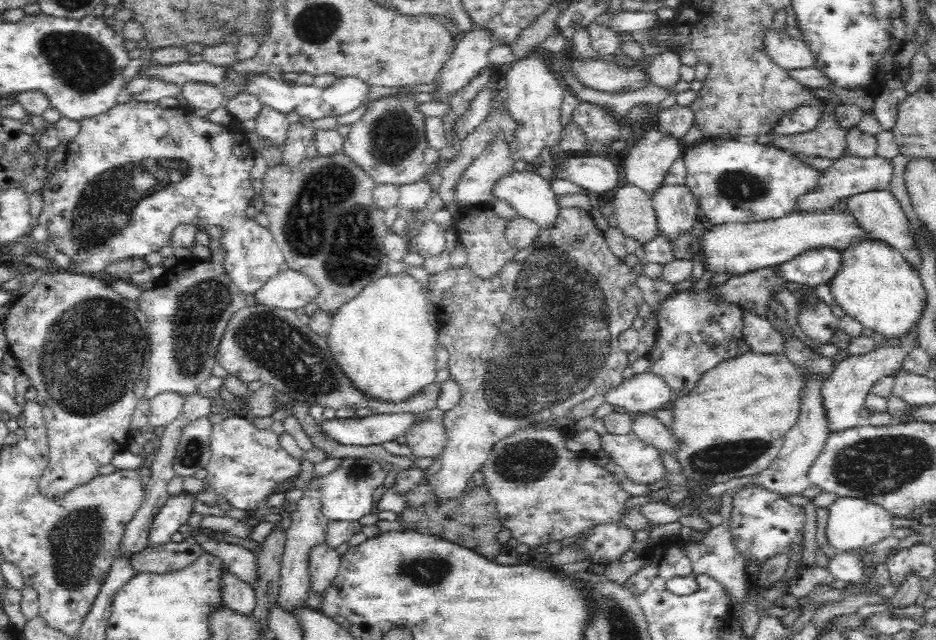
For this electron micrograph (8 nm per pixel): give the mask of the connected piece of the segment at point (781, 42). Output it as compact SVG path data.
M770 29L765 36L765 45L769 57L786 71L812 67L816 60L806 41L792 38L782 30Z

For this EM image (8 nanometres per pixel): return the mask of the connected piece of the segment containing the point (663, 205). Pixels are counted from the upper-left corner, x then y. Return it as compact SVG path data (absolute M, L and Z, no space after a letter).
M662 185L650 197L657 219L657 236L670 242L681 234L693 232L692 226L701 213L688 185Z

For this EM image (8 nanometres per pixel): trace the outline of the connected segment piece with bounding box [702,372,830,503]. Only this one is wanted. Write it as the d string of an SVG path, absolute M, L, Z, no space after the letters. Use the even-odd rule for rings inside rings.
M805 372L805 374L805 378L807 378L807 385L801 392L800 414L796 424L793 424L790 427L790 430L786 433L786 438L784 439L780 452L778 452L778 456L776 456L776 458L770 462L770 466L762 470L760 474L740 476L740 478L732 478L732 480L729 480L728 482L718 482L718 484L712 484L712 486L709 486L707 490L705 490L702 494L702 497L709 498L709 503L710 498L712 502L726 492L733 492L742 486L750 486L751 484L759 485L764 487L766 490L769 490L770 492L778 493L780 497L790 496L790 494L802 494L806 488L812 486L810 479L808 478L808 471L809 468L813 466L814 460L816 460L818 455L822 452L823 446L825 445L825 440L830 434L830 431L828 431L828 419L826 419L826 415L824 415L824 407L822 407L821 403L822 397L820 397L820 381L816 379L816 375L810 375L807 374L807 372Z

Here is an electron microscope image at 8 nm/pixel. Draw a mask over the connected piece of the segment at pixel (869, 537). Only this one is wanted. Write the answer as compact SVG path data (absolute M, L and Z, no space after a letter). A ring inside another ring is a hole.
M837 497L827 507L829 517L826 525L826 536L829 546L835 552L852 551L857 549L872 549L881 540L888 538L892 531L891 514L883 507L873 502L861 500L861 498Z

